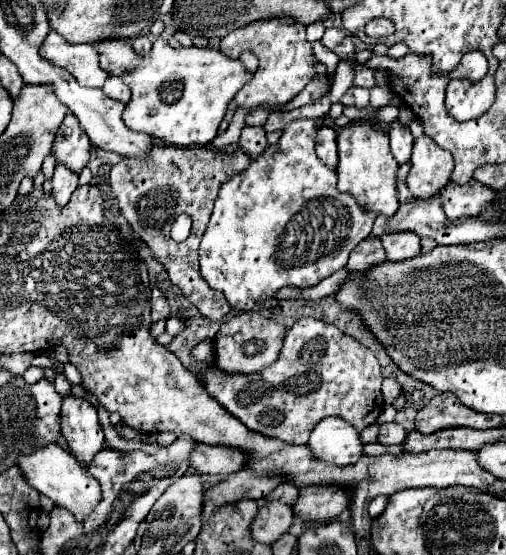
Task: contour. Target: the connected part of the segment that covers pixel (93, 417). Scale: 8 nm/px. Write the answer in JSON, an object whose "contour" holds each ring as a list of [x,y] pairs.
{"contour":[[[73,394],[63,396],[61,404],[65,440],[69,442],[69,448],[77,456],[77,460],[89,464],[105,442],[103,430],[97,420],[97,410],[85,398]]]}

